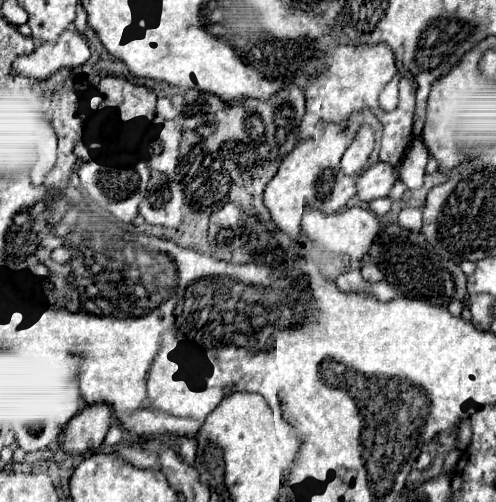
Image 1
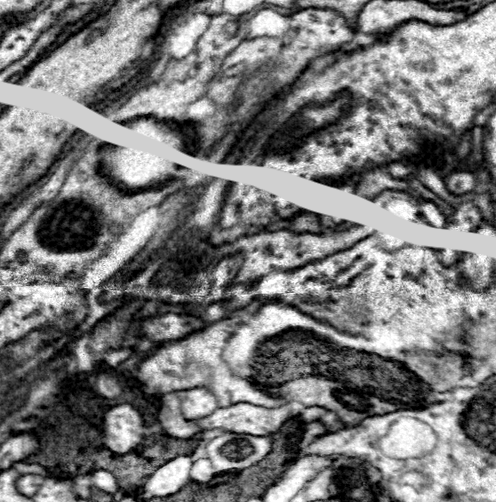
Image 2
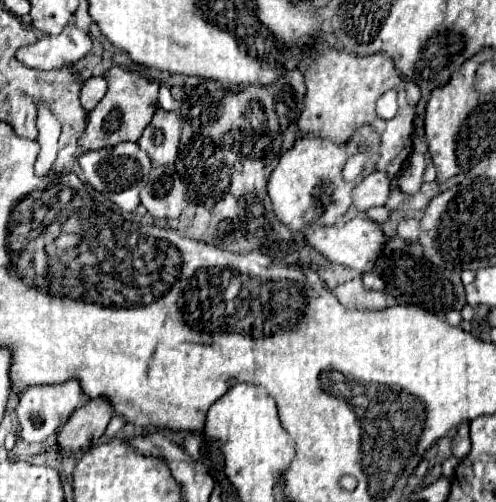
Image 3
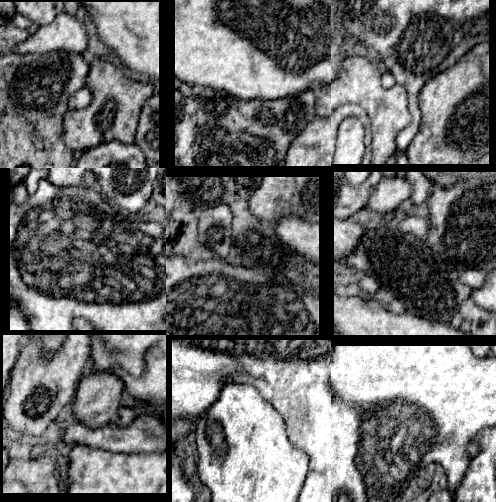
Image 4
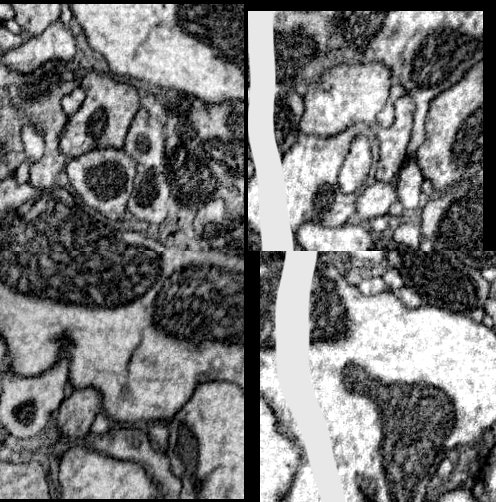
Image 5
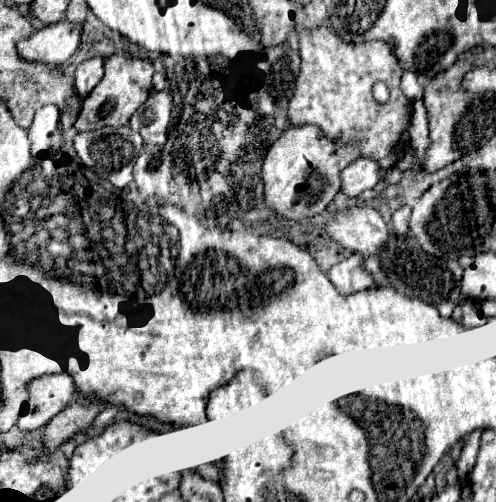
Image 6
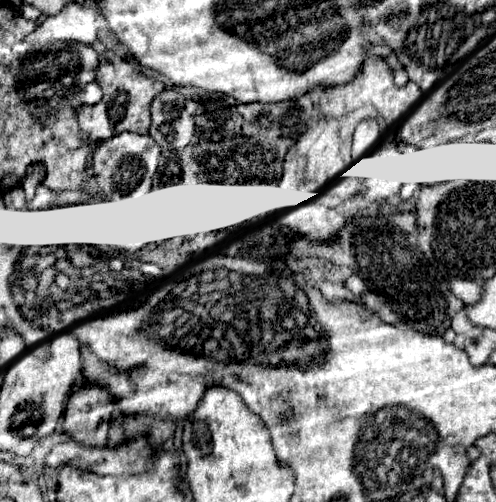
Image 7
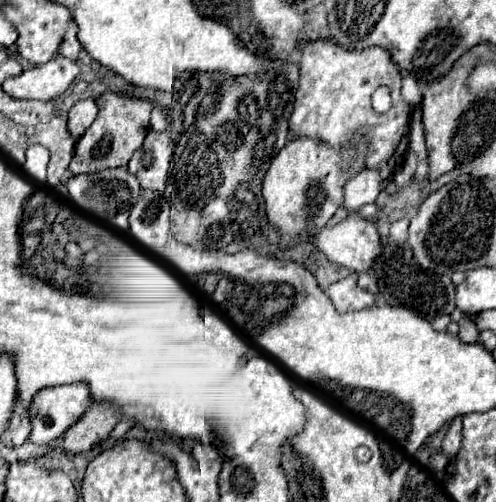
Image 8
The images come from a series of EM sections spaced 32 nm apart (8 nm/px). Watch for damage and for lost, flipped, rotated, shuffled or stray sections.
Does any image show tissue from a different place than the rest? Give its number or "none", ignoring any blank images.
2

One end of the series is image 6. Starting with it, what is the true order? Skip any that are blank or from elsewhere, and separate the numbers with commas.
6, 8, 3, 1, 5, 4, 7

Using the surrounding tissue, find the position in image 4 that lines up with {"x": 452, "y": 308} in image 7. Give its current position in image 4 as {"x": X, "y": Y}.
{"x": 460, "y": 294}

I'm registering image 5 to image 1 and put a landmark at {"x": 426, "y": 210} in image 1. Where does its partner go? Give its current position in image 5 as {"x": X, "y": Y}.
{"x": 422, "y": 228}

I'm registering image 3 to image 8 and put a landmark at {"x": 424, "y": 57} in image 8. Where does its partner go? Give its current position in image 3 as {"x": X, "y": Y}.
{"x": 427, "y": 64}

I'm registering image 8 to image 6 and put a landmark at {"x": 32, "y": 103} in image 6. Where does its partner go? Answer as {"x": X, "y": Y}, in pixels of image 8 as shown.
{"x": 23, "y": 144}

